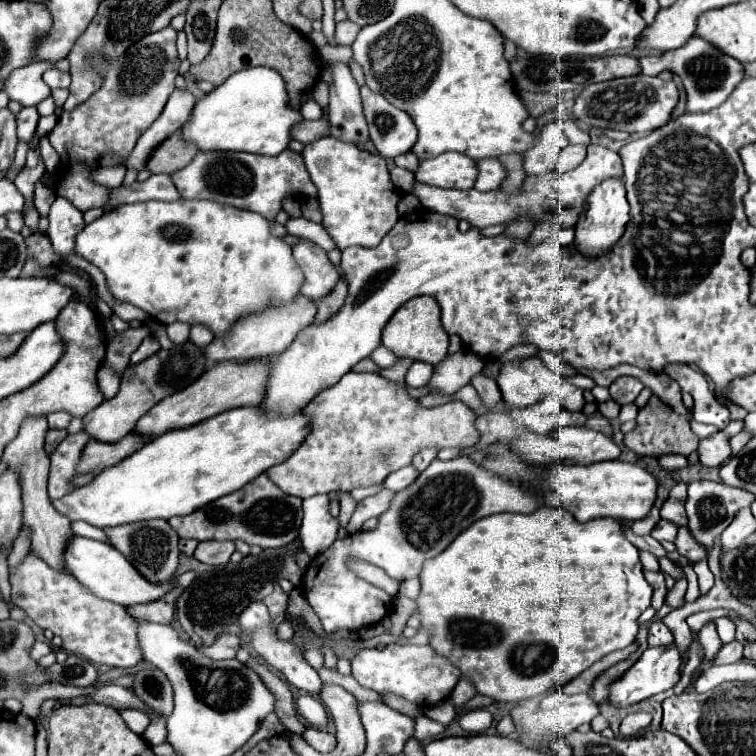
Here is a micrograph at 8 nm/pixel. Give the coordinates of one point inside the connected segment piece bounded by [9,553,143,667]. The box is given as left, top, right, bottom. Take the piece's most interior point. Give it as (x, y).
(103, 632)

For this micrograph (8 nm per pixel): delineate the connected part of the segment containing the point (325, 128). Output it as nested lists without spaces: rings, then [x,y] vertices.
[[[325,119],[303,121],[297,127],[293,127],[293,139],[301,141],[301,143],[313,143],[327,135],[329,135],[329,123]]]

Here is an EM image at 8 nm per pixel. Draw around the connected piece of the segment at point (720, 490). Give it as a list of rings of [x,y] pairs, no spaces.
[[[693,481],[689,485],[689,497],[685,503],[687,517],[689,517],[689,533],[697,543],[701,543],[707,551],[713,549],[715,539],[727,529],[727,525],[735,519],[737,511],[743,507],[749,507],[753,503],[755,495],[749,491],[741,491],[737,487],[727,487],[723,483],[713,483],[713,481]]]

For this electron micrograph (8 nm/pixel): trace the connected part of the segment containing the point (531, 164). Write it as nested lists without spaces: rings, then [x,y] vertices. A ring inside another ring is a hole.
[[[549,123],[547,127],[543,127],[543,131],[537,135],[537,143],[523,153],[525,157],[523,167],[527,175],[549,171],[547,167],[551,167],[557,161],[565,145],[567,145],[567,137],[561,129],[561,123]]]

